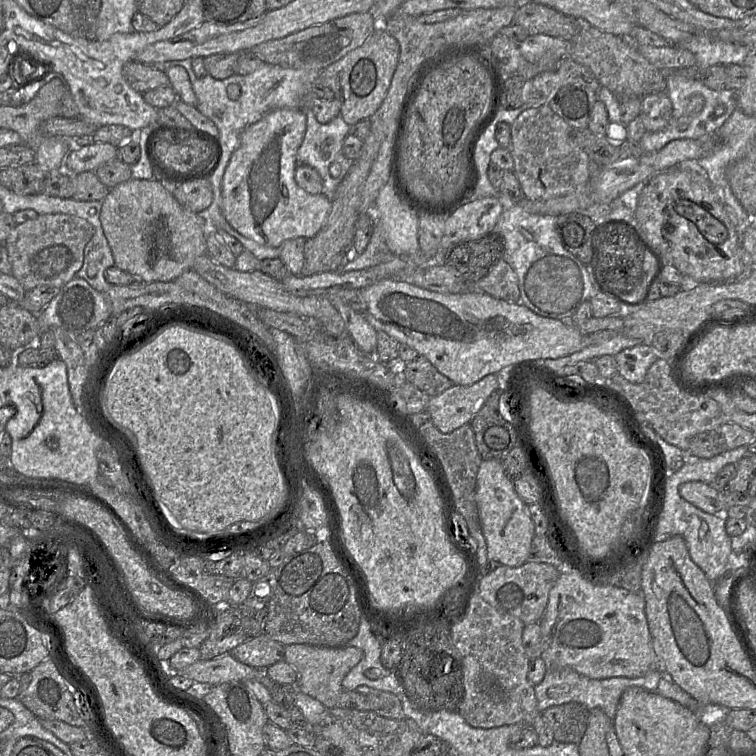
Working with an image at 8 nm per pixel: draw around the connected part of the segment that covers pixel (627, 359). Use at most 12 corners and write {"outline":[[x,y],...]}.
{"outline":[[650,344],[622,350],[618,373],[639,384],[658,356]]}

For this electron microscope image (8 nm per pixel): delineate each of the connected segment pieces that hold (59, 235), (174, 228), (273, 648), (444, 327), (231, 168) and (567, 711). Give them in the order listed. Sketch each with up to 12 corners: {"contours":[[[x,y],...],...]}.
{"contours":[[[41,214],[4,243],[26,291],[81,269],[87,220]],[[159,178],[110,189],[115,266],[173,281],[207,253],[207,220]],[[259,634],[230,651],[237,661],[268,668],[284,660],[285,646]],[[385,278],[362,314],[454,385],[591,345],[484,292]],[[306,116],[242,132],[222,214],[260,245],[310,239],[332,203],[294,179]],[[570,702],[542,713],[554,740],[579,744],[589,710]]]}

